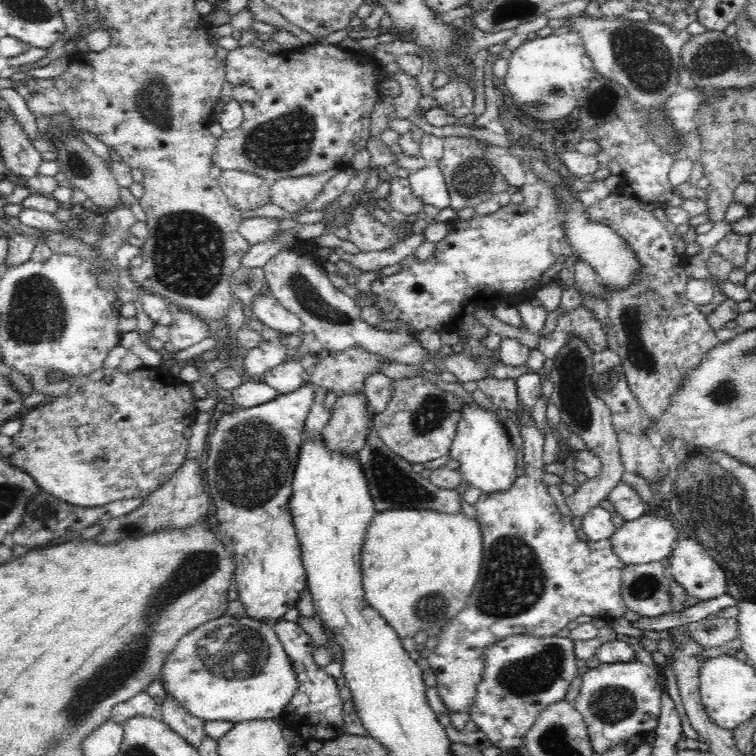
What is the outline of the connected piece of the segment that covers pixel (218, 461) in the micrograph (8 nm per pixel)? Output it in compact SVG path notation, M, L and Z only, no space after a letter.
M246 379L241 386L231 390L237 409L228 409L222 414L217 420L216 430L207 436L208 458L204 470L206 492L214 500L217 522L226 532L229 540L227 546L234 555L237 600L244 605L248 617L257 621L282 618L289 608L296 607L307 588L306 571L289 510L289 499L292 496L293 471L304 440L304 420L314 404L315 389L312 383L305 382L304 387L279 395L263 379Z

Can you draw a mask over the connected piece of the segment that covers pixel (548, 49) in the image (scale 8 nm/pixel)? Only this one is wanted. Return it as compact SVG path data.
M551 35L546 38L536 37L534 40L526 40L518 49L512 51L508 58L508 69L504 78L504 84L513 102L523 110L523 114L530 114L531 117L540 122L558 120L570 116L589 87L593 77L593 68L589 66L585 56L584 48L578 44L568 44L564 35Z

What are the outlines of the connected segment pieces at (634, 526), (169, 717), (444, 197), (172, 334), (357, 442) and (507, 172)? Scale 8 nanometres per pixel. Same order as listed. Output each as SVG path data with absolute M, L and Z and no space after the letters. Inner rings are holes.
M643 515L617 528L610 539L624 564L639 565L666 559L680 536L671 517Z
M166 694L161 704L162 720L180 737L196 747L206 737L205 721L186 711L176 698Z
M438 165L406 173L412 192L424 203L443 209L450 206L444 173Z
M180 310L173 315L172 324L169 326L169 346L173 350L184 350L209 335L208 322L187 310Z
M365 393L346 394L337 398L326 427L324 443L328 451L352 456L365 444L372 413Z
M491 144L487 147L484 145L483 155L514 188L520 188L530 181L525 167L511 155L508 148Z

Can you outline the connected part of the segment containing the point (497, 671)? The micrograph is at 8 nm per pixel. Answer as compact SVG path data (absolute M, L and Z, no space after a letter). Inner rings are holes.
M515 634L502 638L500 642L493 643L492 646L486 646L483 678L479 680L473 703L467 712L495 746L502 750L523 746L527 732L532 728L540 712L548 708L550 704L564 700L570 688L570 681L578 676L579 671L582 671L582 668L576 665L579 659L575 656L575 644L576 641L572 637Z

